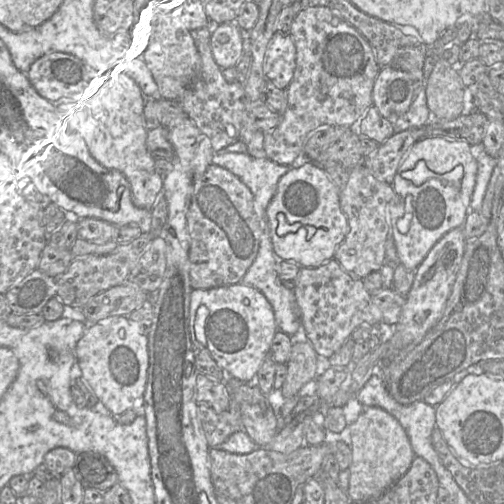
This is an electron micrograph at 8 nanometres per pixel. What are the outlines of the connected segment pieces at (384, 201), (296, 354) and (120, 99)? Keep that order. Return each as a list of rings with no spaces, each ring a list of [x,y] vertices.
[[[362,164],[348,170],[348,178],[345,185],[339,188],[340,206],[345,214],[349,231],[341,244],[337,247],[333,259],[352,277],[363,279],[370,272],[380,271],[386,262],[385,245],[389,226],[387,216],[388,203],[396,204],[399,201],[391,184],[377,180]]]
[[[303,326],[302,332],[291,337],[291,345],[290,356],[286,363],[287,374],[281,388],[285,398],[297,395],[325,369],[322,368],[322,359],[307,339]]]
[[[115,71],[98,72],[91,87],[75,98],[58,104],[64,127],[83,143],[99,163],[120,171],[128,181],[135,206],[151,209],[157,195],[163,190],[163,177],[157,172],[154,160],[146,147],[146,132],[141,120],[143,92],[126,76]]]

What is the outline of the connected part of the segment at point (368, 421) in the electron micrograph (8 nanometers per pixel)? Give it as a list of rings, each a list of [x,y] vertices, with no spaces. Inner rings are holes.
[[[363,406],[357,420],[346,427],[345,442],[352,452],[347,495],[353,502],[368,502],[381,497],[408,471],[415,457],[400,423],[378,407]]]

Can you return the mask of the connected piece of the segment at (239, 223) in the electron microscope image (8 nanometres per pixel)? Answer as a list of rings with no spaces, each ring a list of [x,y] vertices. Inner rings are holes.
[[[210,163],[193,185],[186,218],[192,289],[240,283],[254,262],[261,243],[261,226],[249,188],[227,169]]]

